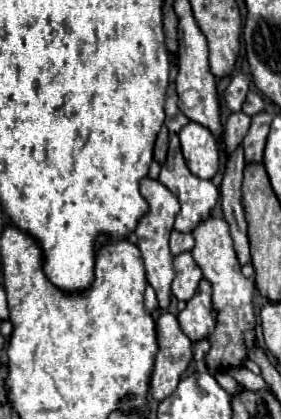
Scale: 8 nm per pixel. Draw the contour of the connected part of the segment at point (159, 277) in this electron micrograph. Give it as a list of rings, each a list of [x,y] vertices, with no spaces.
[[[145,178],[141,182],[141,196],[147,200],[149,204],[149,212],[141,218],[135,234],[137,234],[137,246],[141,250],[143,262],[145,262],[145,272],[147,272],[147,282],[155,288],[157,294],[157,302],[159,308],[167,308],[171,302],[171,282],[175,278],[175,270],[173,270],[173,256],[169,252],[169,234],[173,230],[173,222],[175,216],[179,212],[179,200],[175,198],[175,194],[171,194],[161,182]]]

